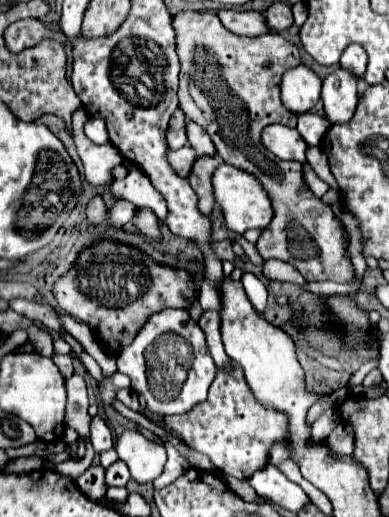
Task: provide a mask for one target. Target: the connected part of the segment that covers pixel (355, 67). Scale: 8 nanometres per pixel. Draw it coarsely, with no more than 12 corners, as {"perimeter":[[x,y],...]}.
{"perimeter":[[351,43],[341,55],[341,67],[363,77],[367,53]]}

